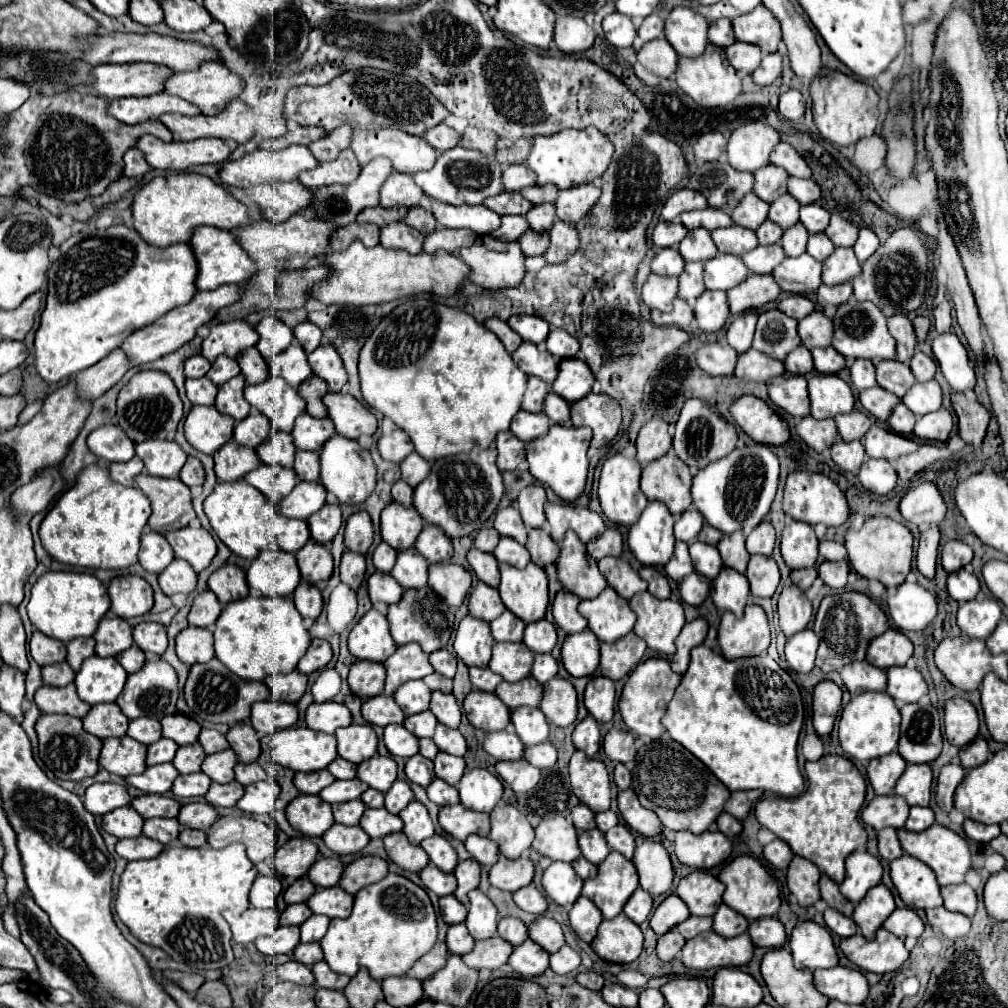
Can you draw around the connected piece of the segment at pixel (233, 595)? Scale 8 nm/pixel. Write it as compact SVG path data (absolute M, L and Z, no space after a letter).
M224 564L222 568L214 570L208 578L208 588L218 596L222 606L234 600L242 600L250 594L244 570L234 564Z

